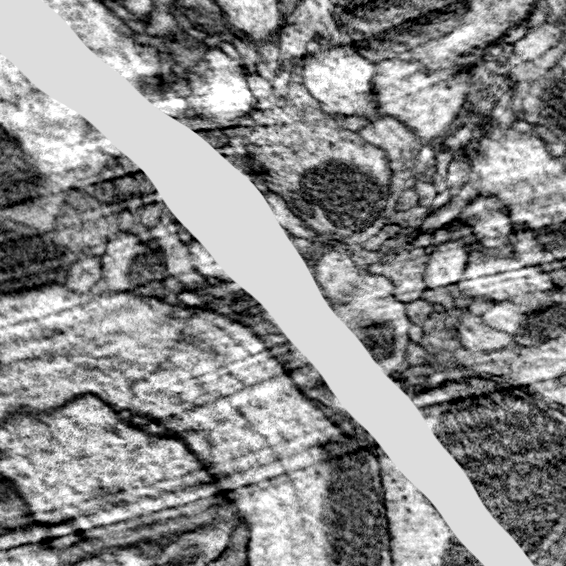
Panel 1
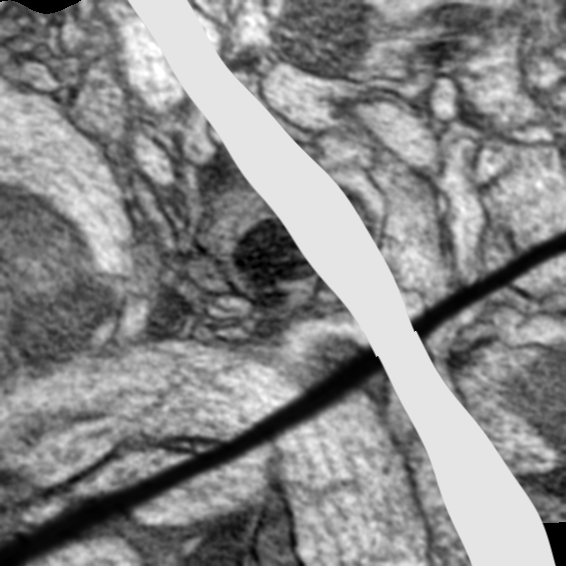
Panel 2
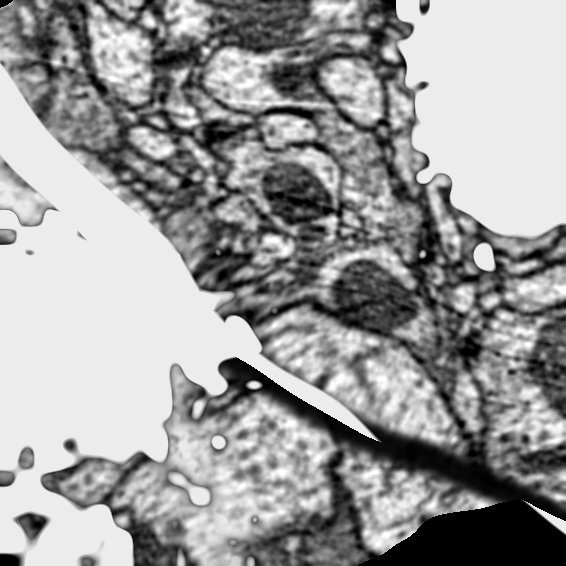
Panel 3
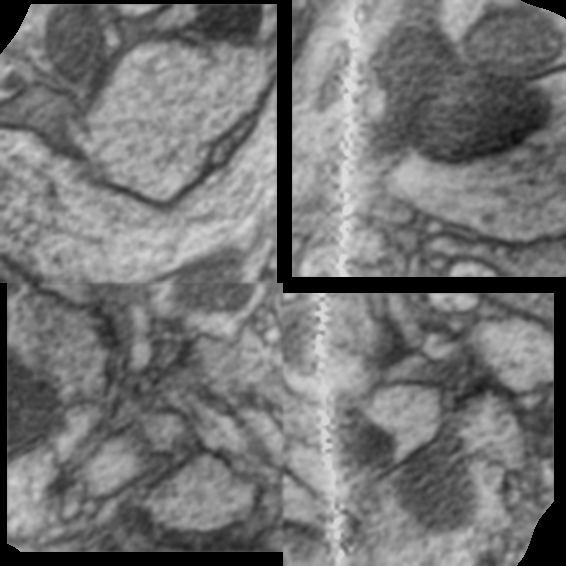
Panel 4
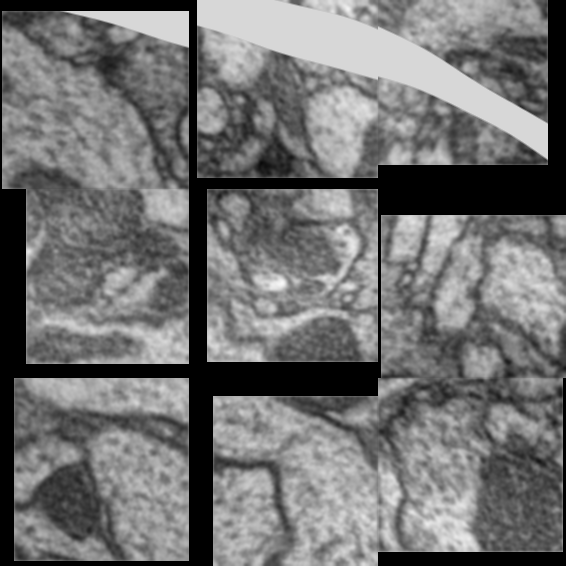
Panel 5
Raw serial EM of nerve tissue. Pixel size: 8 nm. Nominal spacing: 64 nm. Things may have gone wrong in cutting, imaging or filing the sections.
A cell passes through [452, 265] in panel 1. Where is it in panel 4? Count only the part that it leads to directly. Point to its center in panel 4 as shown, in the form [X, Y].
[292, 503]

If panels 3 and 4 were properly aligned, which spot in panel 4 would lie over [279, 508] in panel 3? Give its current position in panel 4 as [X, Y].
[114, 116]

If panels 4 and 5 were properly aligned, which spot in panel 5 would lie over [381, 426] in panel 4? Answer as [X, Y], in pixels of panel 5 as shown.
[360, 148]

